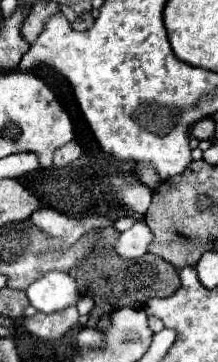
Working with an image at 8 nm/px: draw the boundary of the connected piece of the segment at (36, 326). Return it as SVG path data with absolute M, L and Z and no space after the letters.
M65 308L53 314L37 312L33 318L25 318L25 328L41 340L57 340L79 320L77 308Z

